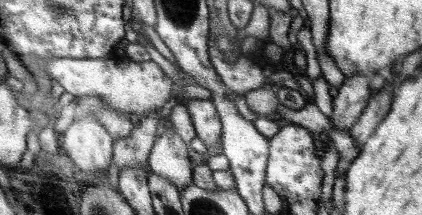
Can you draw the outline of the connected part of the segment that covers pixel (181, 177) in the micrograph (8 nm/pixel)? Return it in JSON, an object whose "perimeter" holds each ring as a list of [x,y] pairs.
{"perimeter":[[[166,128],[155,140],[148,157],[151,173],[168,178],[180,191],[192,186],[193,165],[188,158],[188,148],[174,128]]]}

